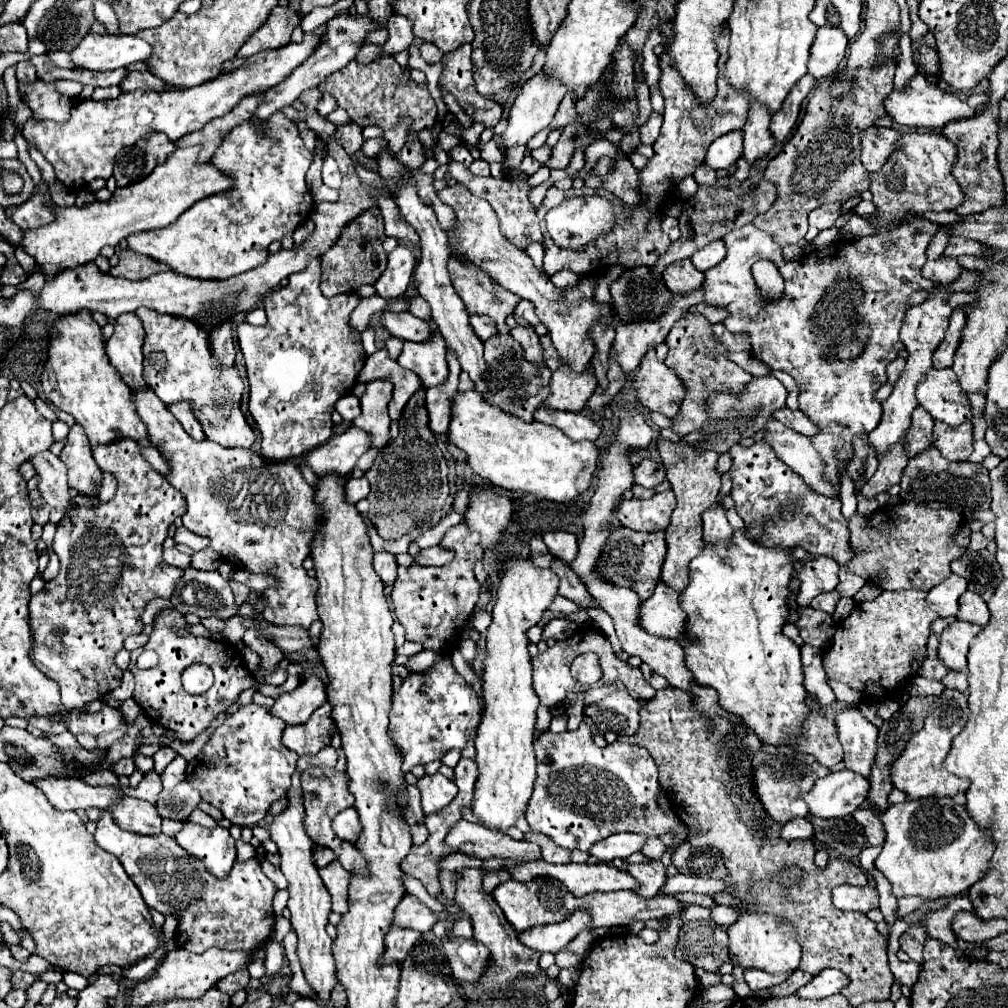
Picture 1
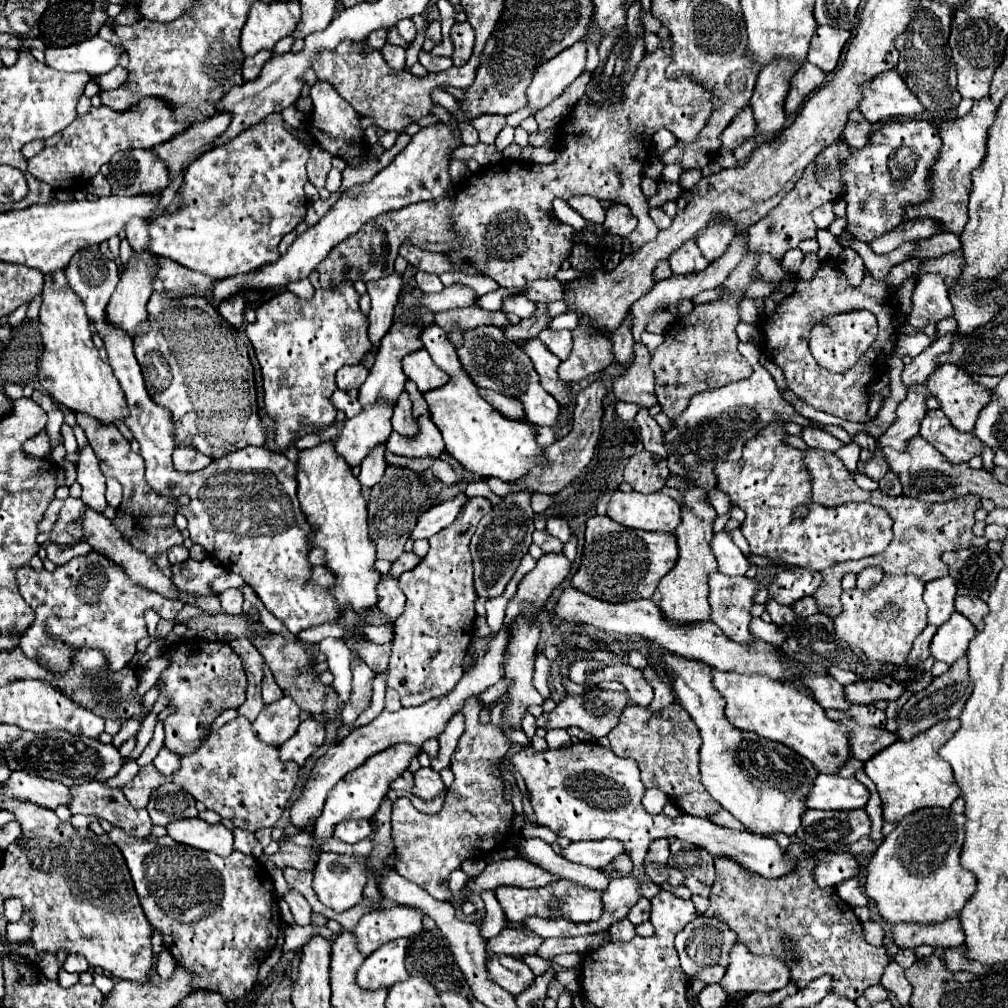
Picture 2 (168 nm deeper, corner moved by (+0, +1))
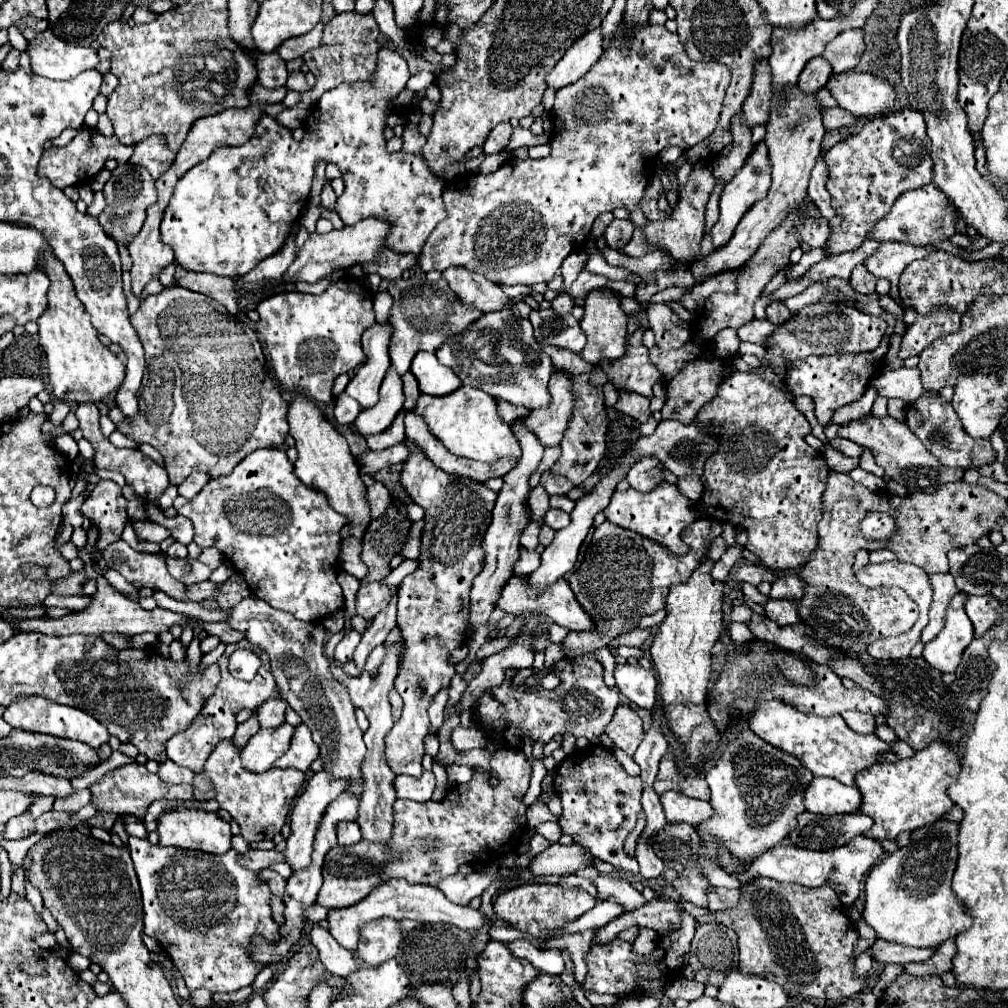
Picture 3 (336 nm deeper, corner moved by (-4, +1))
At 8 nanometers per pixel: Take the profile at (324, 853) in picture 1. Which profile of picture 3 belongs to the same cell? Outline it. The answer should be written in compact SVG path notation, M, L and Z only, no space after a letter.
M248 851L242 855L242 865L252 869L252 871L262 871L268 869L272 863L284 863L286 861L286 851Z

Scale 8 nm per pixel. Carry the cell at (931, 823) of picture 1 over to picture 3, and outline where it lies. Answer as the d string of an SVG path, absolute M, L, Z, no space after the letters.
M940 817L932 825L914 829L910 845L884 857L870 871L862 917L878 933L878 939L908 947L938 947L974 923L966 905L950 887L958 859L958 831L960 823Z

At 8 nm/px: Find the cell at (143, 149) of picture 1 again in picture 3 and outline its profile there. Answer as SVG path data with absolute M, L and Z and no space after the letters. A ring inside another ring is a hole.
M124 163L112 171L108 183L104 185L104 195L106 195L106 209L100 213L98 221L112 239L122 241L126 245L140 231L140 227L146 219L146 209L150 205L154 205L158 199L156 181L152 179L152 175L144 167L134 167L134 163ZM112 215L118 215L120 219L108 221Z

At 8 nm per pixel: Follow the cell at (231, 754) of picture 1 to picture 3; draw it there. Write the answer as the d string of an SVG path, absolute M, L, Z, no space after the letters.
M224 739L218 743L204 765L204 773L214 783L214 799L238 821L242 837L250 843L272 839L276 833L280 833L304 783L302 771L282 771L278 767L270 767L262 773L246 771L246 767L242 767L242 749L234 743L234 739Z

